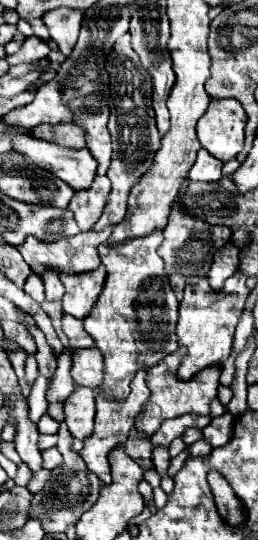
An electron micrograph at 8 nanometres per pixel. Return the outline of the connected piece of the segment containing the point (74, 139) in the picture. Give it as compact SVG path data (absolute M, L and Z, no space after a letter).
M61 123L61 125L37 125L35 131L31 131L33 137L49 141L49 143L57 143L61 147L69 147L69 149L83 149L85 147L85 133L81 127L73 125L73 123Z

